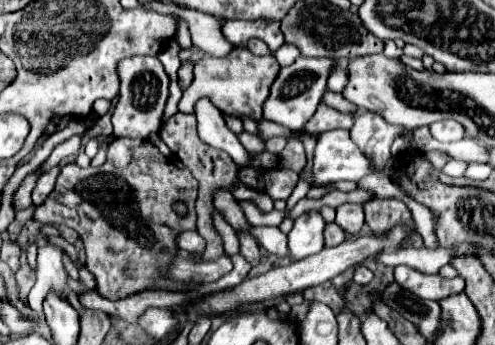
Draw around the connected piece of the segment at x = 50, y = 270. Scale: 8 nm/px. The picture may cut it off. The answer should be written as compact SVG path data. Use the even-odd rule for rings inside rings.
M53 245L39 247L37 281L27 297L29 307L33 311L41 311L41 301L45 301L47 293L61 293L61 297L67 297L69 273L65 271L63 255L65 253L59 247L53 247Z

